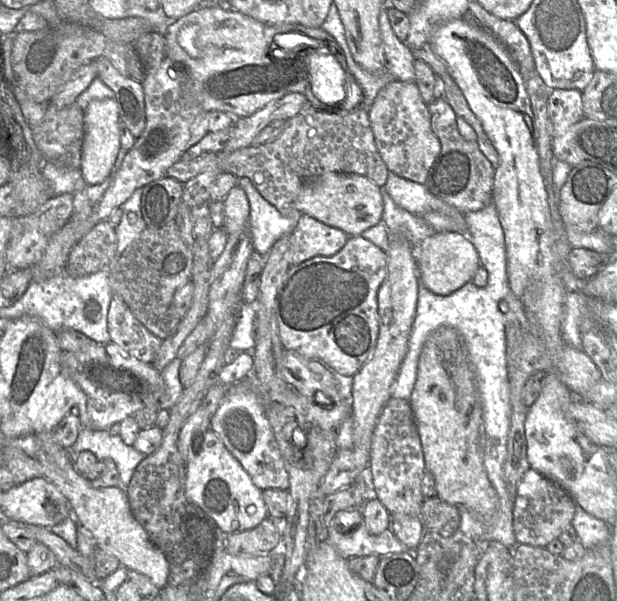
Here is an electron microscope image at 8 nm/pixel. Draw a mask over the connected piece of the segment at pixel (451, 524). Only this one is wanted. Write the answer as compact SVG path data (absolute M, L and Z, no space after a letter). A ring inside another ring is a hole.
M435 496L424 500L421 519L425 529L449 537L459 530L461 517L457 506L448 504Z

